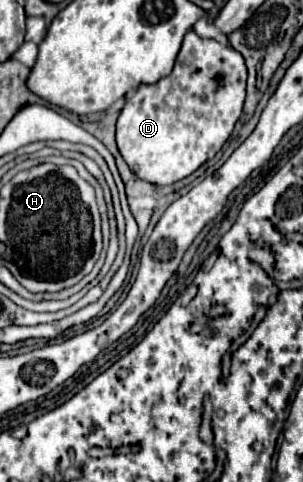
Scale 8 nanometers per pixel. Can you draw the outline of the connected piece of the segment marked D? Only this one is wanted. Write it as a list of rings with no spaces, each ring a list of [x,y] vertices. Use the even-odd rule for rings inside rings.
[[[190,30],[184,36],[172,74],[158,80],[156,84],[142,84],[136,90],[136,94],[132,94],[126,100],[116,126],[118,150],[128,168],[138,178],[152,182],[156,186],[174,184],[190,176],[206,160],[216,156],[222,144],[230,138],[234,124],[242,114],[244,96],[246,96],[246,66],[242,54],[230,46],[218,44],[216,40],[204,40]]]

